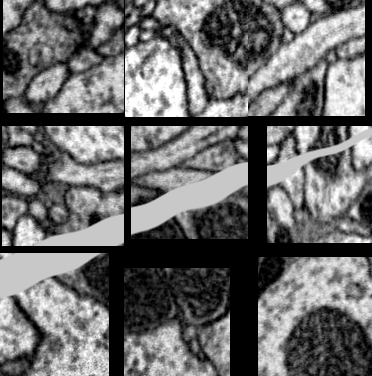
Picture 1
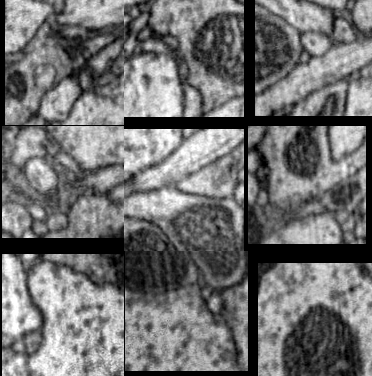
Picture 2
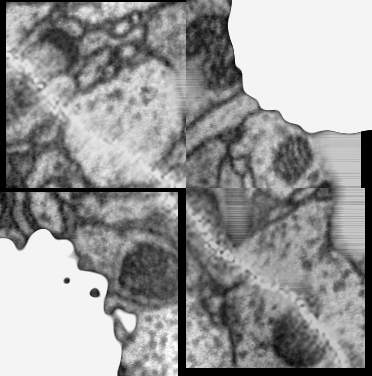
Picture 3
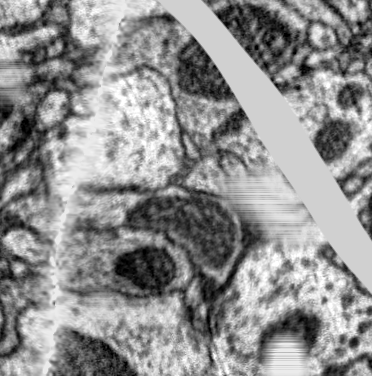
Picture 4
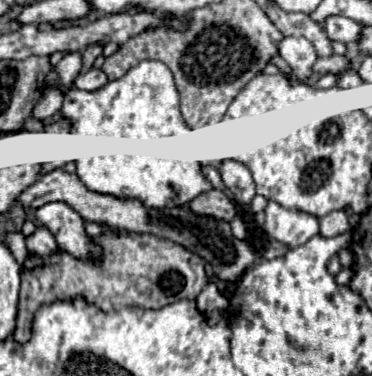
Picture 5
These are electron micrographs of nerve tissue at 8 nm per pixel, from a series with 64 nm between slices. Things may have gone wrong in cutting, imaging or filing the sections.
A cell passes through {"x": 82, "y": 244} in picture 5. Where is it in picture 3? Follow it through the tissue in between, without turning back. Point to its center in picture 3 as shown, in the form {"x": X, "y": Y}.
{"x": 44, "y": 207}

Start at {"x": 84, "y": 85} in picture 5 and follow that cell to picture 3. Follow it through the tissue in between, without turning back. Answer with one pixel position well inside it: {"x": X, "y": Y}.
{"x": 94, "y": 69}

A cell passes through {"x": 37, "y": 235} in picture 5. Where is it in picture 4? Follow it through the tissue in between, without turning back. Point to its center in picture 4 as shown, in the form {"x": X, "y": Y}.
{"x": 19, "y": 269}

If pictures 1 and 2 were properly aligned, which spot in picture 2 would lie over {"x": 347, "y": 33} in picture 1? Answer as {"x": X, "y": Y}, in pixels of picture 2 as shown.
{"x": 369, "y": 56}

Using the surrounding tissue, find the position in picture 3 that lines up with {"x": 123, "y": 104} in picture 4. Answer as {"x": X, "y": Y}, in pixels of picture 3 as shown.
{"x": 128, "y": 102}

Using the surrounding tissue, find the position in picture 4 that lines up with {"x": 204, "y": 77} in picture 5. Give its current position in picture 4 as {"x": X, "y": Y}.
{"x": 198, "y": 88}

